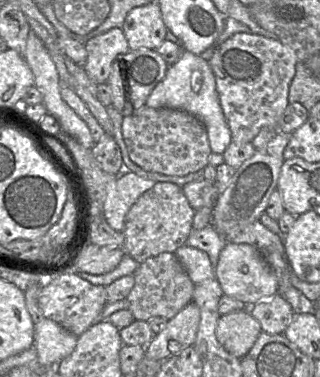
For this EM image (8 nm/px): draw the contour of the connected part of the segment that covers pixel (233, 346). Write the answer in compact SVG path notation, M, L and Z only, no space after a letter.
M250 309L221 316L216 328L218 342L229 354L240 359L249 353L261 333L261 326L251 315Z

